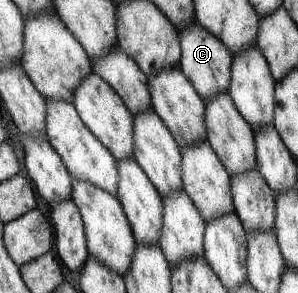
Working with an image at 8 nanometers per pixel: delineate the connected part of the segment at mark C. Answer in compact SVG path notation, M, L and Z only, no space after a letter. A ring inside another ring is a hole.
M193 23L187 29L180 31L179 43L182 45L182 59L180 59L179 68L195 85L204 101L212 99L214 95L229 92L231 64L234 62L234 56L218 37L208 32L208 29Z

